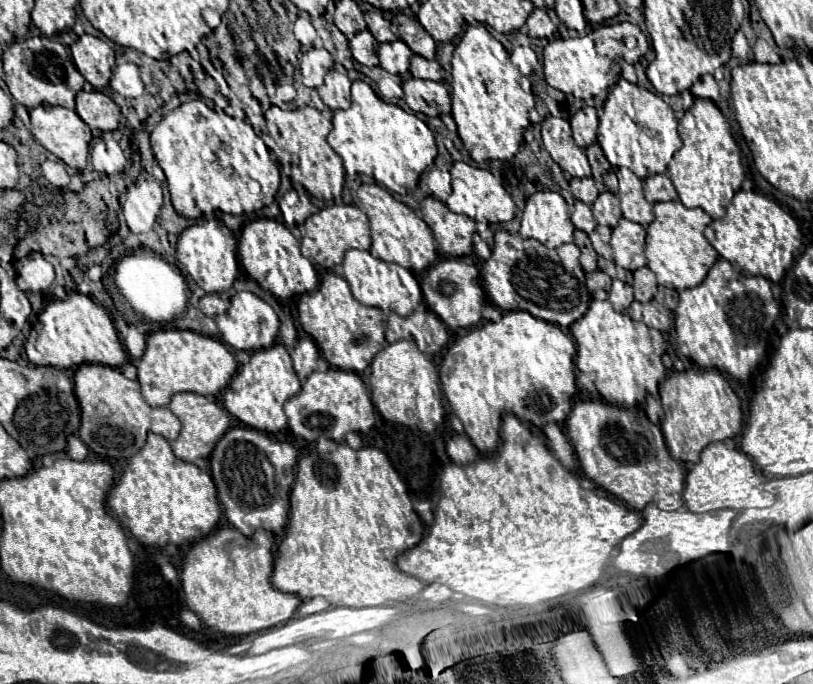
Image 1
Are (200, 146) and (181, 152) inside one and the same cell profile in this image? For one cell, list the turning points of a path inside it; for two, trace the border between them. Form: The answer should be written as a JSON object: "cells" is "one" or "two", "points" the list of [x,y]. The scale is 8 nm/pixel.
{"cells":"one","points":[[190,153]]}

